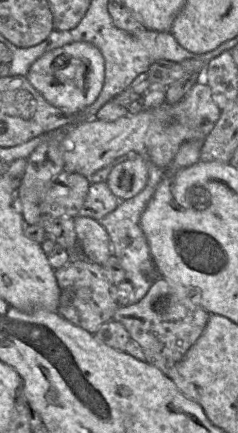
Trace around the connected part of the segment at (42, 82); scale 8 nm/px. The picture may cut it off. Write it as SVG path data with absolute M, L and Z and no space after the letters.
M73 42L51 50L30 67L27 80L53 106L78 113L99 96L105 79L105 61L100 50L89 42Z

